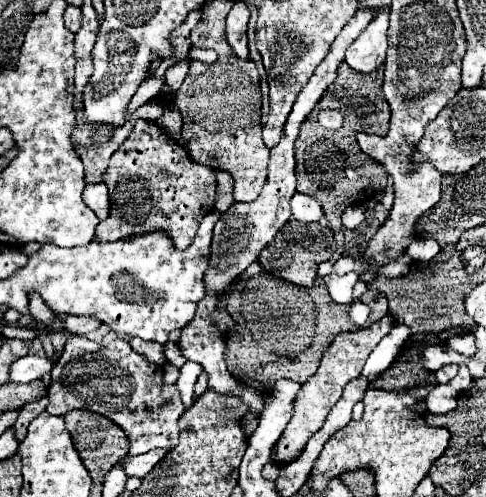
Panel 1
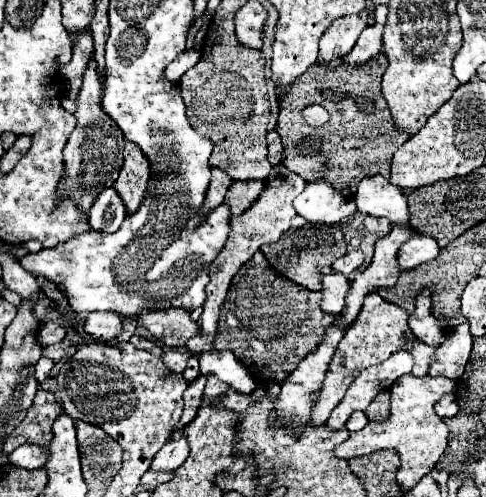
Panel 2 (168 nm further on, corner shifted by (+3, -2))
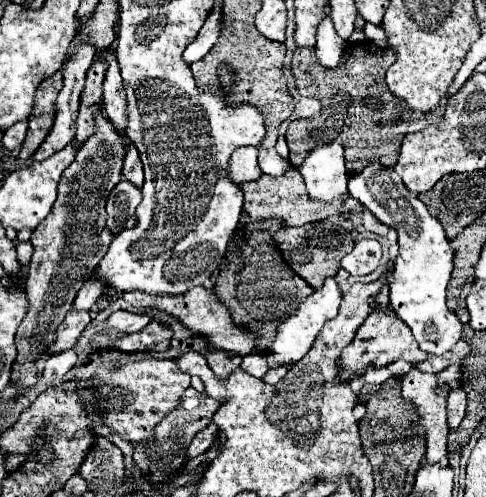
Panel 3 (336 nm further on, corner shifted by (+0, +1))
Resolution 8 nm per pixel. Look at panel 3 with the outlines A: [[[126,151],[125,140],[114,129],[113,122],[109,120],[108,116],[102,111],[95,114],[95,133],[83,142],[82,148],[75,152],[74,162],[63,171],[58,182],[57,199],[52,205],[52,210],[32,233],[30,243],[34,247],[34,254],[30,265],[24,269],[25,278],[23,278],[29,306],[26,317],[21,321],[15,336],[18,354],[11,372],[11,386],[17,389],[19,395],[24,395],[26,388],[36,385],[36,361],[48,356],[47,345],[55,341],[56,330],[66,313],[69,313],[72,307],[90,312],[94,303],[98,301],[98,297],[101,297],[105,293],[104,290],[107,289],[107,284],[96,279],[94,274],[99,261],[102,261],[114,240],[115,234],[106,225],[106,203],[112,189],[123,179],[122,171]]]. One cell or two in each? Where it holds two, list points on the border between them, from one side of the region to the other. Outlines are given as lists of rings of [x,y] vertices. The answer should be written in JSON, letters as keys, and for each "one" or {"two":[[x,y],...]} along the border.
{"A":{"two":[[93,275],[77,291],[72,306]]}}

